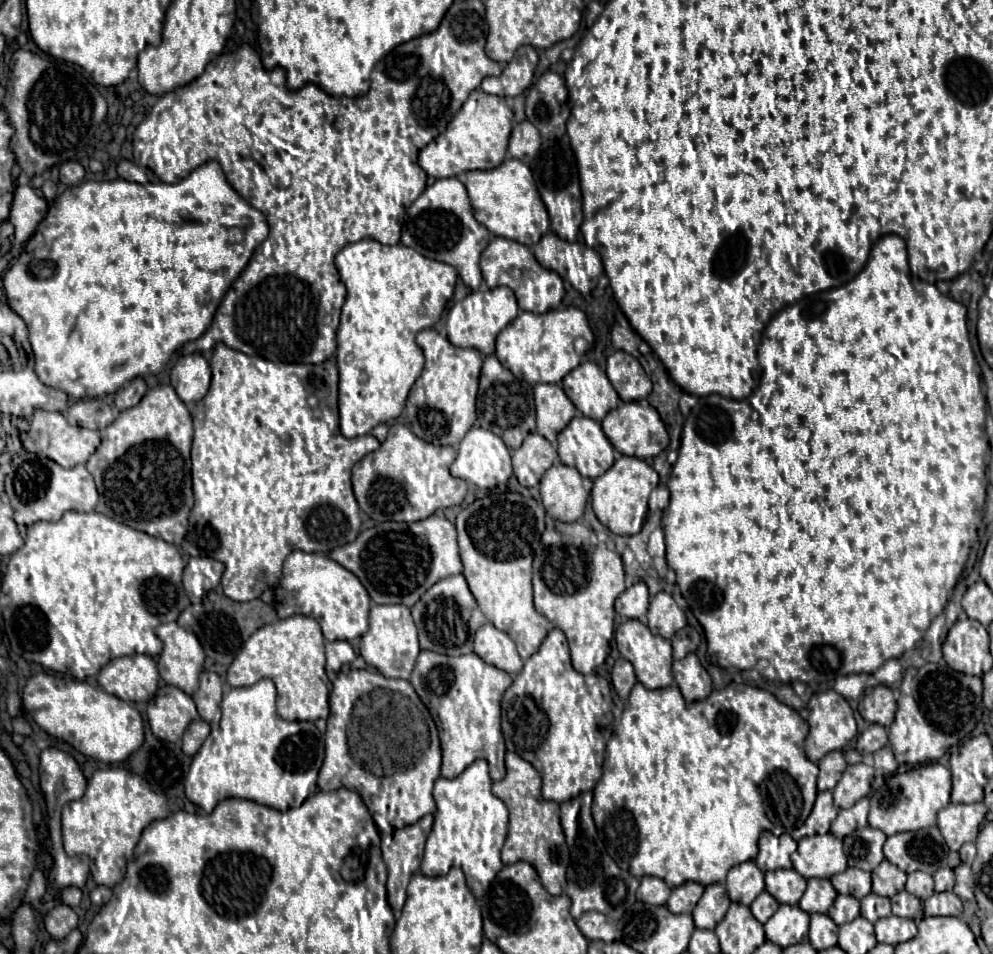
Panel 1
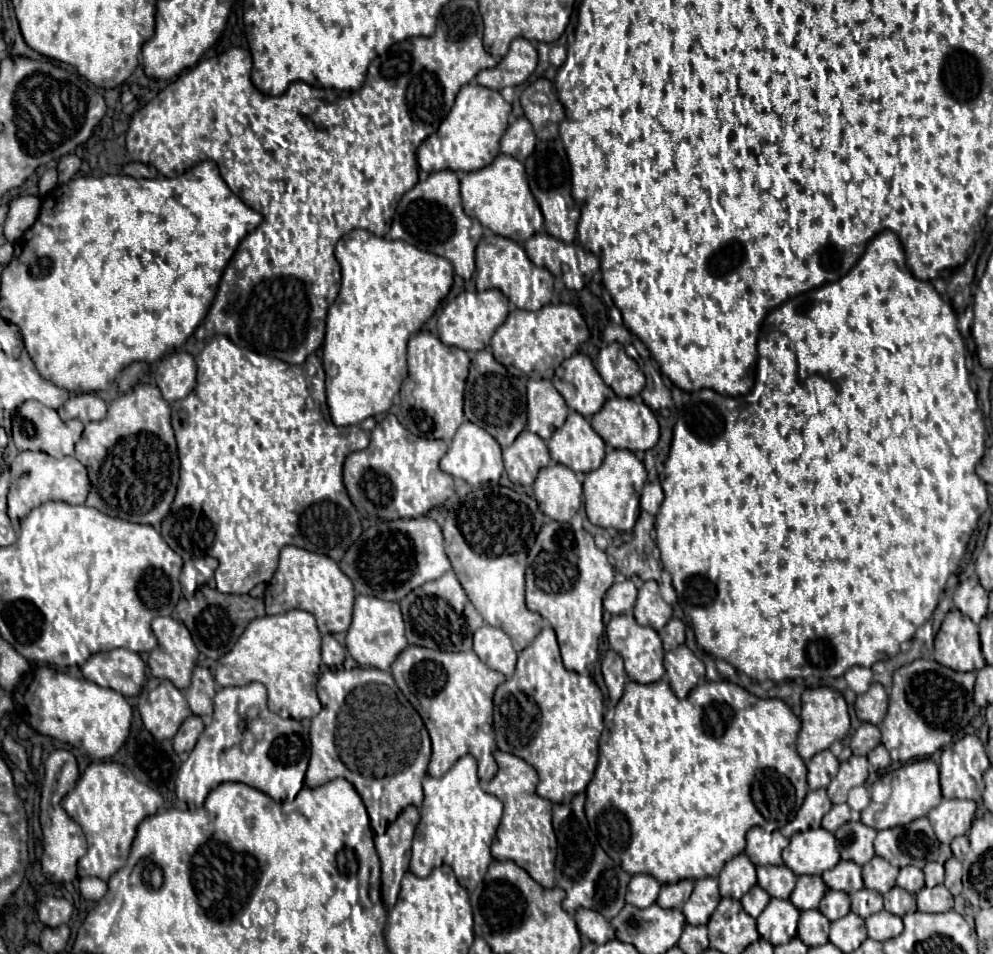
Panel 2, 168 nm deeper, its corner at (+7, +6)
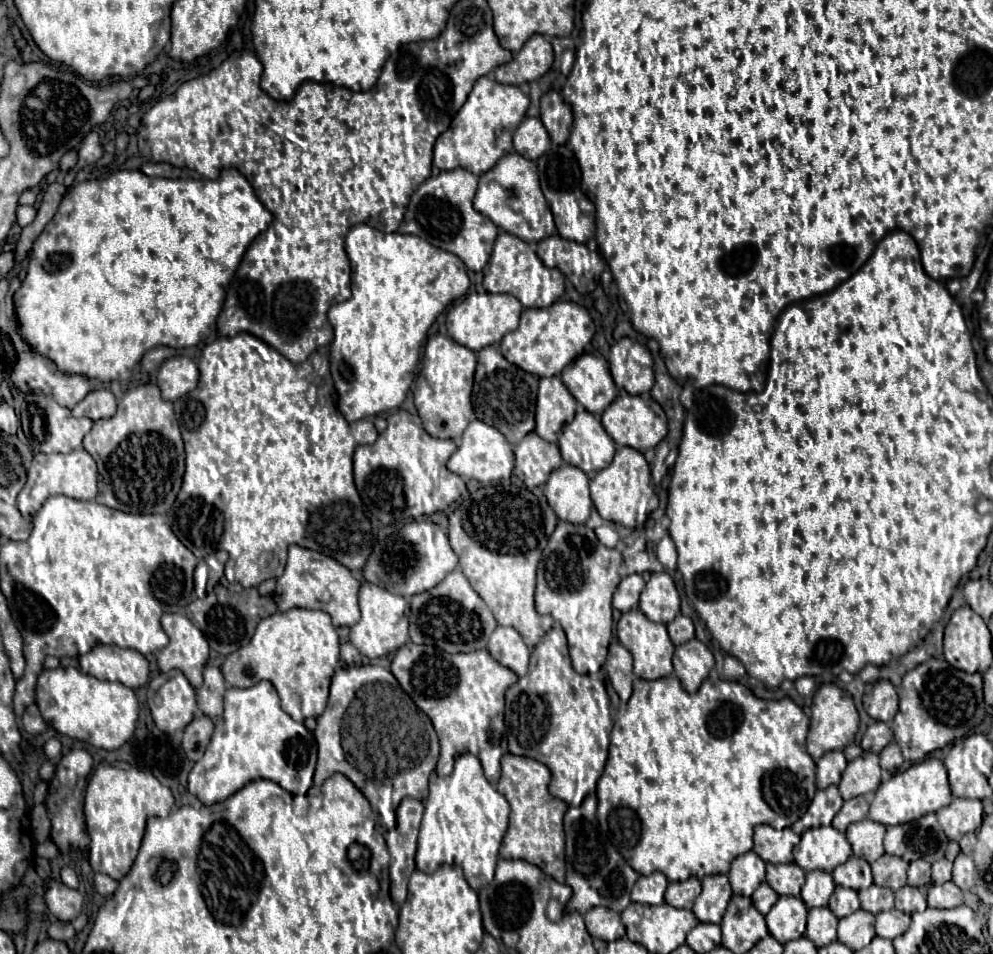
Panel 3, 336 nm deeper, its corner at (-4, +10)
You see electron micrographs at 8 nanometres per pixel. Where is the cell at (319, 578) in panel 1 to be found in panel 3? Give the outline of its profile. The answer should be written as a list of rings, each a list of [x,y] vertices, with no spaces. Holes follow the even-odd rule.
[[[289,546],[287,566],[283,576],[277,578],[273,598],[281,612],[291,608],[323,610],[331,614],[333,626],[353,626],[361,618],[357,604],[359,586],[361,582],[351,574],[351,570],[345,570],[345,566],[341,566],[337,560],[301,546]]]

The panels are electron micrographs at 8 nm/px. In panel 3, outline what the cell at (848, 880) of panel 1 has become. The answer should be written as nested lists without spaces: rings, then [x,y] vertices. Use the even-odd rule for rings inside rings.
[[[851,856],[845,864],[837,866],[833,870],[833,880],[839,886],[853,888],[853,890],[869,888],[873,884],[873,876],[871,876],[869,864],[863,858],[857,858],[857,856]]]

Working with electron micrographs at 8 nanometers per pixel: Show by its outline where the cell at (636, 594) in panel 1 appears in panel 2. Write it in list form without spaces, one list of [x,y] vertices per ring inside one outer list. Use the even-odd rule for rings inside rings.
[[[628,578],[622,584],[610,586],[610,590],[604,596],[604,608],[610,614],[624,614],[624,612],[630,612],[634,608],[636,598],[638,598],[636,584]]]

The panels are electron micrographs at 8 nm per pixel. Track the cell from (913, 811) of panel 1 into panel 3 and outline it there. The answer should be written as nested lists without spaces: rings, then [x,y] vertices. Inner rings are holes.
[[[925,758],[923,762],[913,764],[905,772],[893,774],[889,782],[883,782],[877,788],[875,798],[871,802],[871,810],[869,810],[869,820],[875,820],[883,826],[905,824],[905,822],[913,822],[913,820],[921,818],[929,812],[937,812],[937,810],[945,808],[951,800],[953,800],[953,794],[949,790],[947,770],[945,770],[943,762],[937,758]]]

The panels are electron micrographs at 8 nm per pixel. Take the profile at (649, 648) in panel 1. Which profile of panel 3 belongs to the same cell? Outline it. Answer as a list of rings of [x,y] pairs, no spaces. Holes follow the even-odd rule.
[[[629,610],[617,622],[617,636],[619,636],[619,642],[633,656],[633,670],[635,670],[635,676],[637,678],[657,680],[657,678],[663,678],[663,676],[673,674],[671,658],[673,658],[675,646],[669,640],[669,634],[667,634],[665,624],[649,622],[649,618],[645,618],[645,614],[641,614],[641,610]]]

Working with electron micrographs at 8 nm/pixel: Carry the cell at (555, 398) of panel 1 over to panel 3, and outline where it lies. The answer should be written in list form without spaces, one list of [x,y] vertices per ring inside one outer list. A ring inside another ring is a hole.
[[[559,376],[541,378],[535,408],[535,422],[537,422],[535,432],[543,440],[557,444],[563,426],[573,420],[575,406],[577,406],[575,398],[565,388]]]

